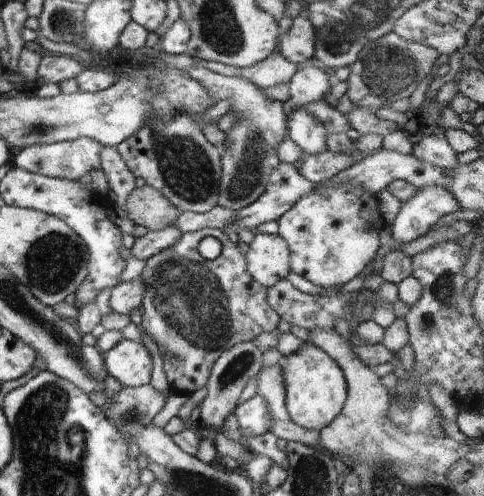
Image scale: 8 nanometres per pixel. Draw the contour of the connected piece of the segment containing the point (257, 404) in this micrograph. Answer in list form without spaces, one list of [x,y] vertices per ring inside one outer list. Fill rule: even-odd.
[[[257,393],[252,398],[237,405],[233,413],[241,427],[241,440],[245,445],[250,438],[270,432],[274,425],[272,412],[269,407],[266,408],[264,398]]]

